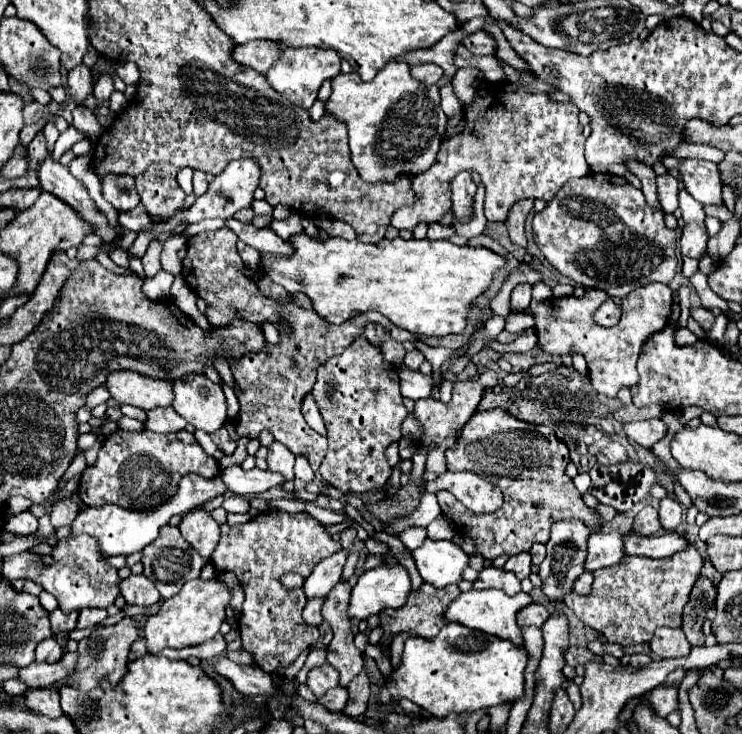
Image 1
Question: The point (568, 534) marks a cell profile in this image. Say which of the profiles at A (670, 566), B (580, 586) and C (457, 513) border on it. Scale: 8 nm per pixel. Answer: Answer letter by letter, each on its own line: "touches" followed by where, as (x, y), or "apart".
A: touches (565, 595)
B: touches (574, 582)
C: touches (567, 520)

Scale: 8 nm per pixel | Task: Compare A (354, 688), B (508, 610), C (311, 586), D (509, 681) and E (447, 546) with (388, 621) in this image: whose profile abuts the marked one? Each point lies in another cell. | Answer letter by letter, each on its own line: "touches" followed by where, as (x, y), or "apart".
A: apart
B: touches (448, 605)
C: apart
D: touches (434, 636)
E: touches (437, 587)

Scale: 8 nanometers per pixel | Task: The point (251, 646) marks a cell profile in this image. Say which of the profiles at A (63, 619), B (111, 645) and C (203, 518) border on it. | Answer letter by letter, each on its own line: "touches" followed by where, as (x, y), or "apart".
A: apart
B: apart
C: touches (216, 543)

